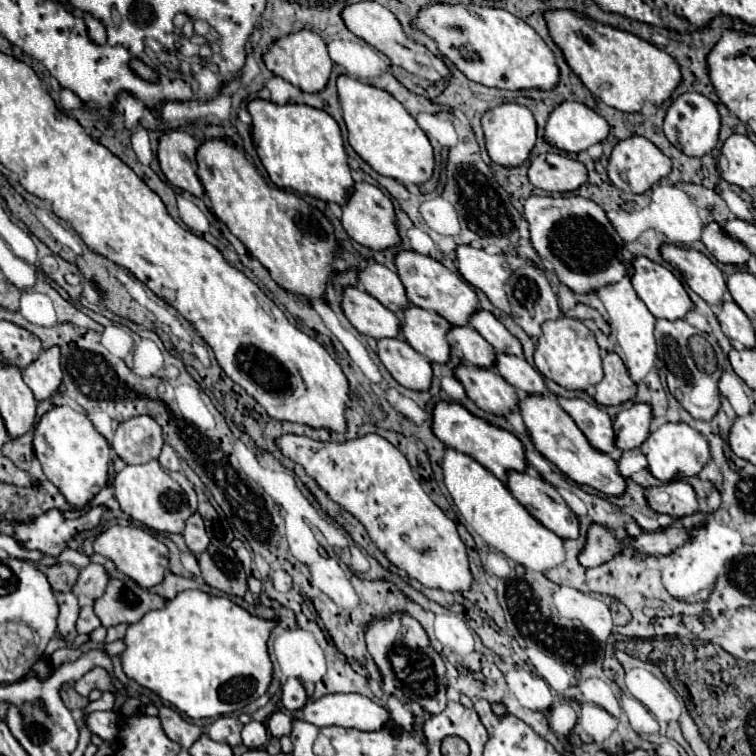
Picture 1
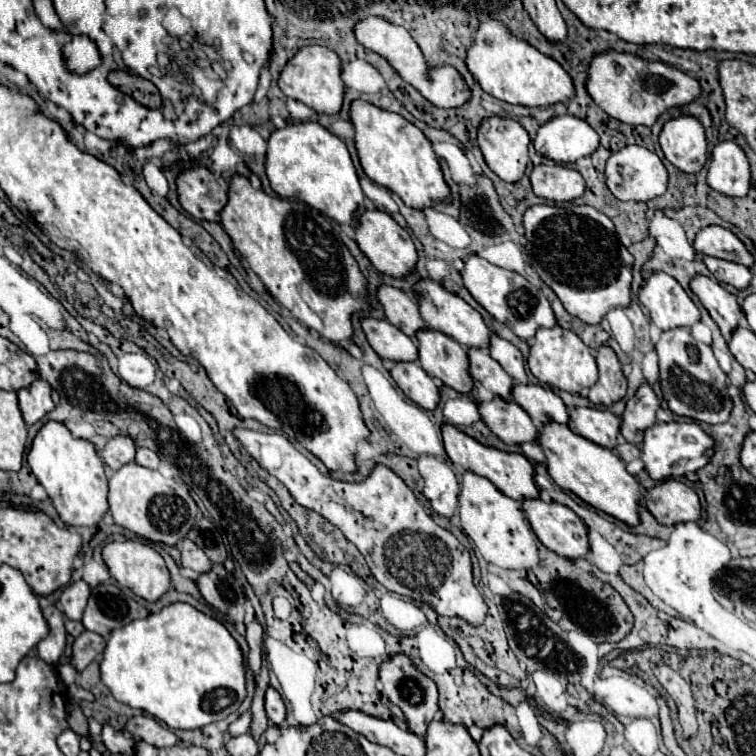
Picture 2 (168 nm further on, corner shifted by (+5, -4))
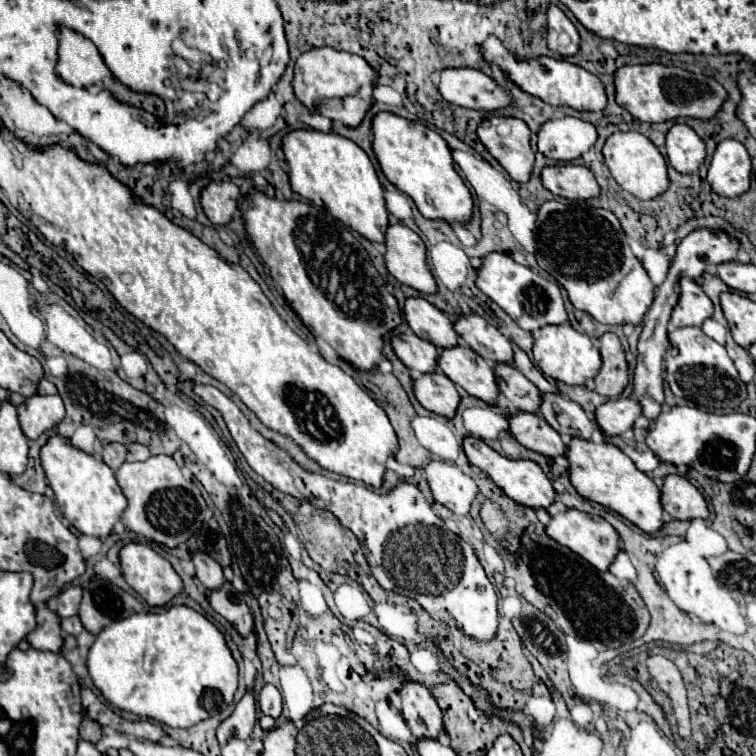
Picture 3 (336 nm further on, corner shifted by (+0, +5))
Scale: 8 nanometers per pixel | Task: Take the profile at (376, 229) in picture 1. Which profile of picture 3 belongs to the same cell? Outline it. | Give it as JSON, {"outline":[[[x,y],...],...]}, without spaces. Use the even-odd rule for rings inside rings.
{"outline":[[[390,224],[388,232],[386,232],[386,268],[398,282],[402,282],[422,294],[436,294],[436,290],[438,290],[436,280],[426,262],[426,246],[424,246],[422,238],[414,230],[406,228],[404,224]]]}

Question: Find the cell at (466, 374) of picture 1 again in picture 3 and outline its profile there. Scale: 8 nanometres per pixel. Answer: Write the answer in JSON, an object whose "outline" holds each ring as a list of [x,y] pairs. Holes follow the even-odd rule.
{"outline":[[[518,412],[508,418],[510,432],[512,436],[526,448],[546,456],[546,458],[556,458],[564,456],[568,446],[562,442],[560,434],[540,416],[528,414],[528,412]]]}

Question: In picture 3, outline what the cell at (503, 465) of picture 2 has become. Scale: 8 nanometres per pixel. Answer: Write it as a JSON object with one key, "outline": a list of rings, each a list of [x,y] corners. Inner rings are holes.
{"outline":[[[468,436],[464,440],[464,452],[470,460],[470,464],[478,466],[482,472],[486,472],[492,482],[502,488],[502,492],[512,498],[514,502],[518,502],[520,506],[528,506],[528,508],[544,508],[548,510],[552,506],[552,502],[556,500],[556,492],[552,488],[552,482],[548,480],[548,476],[542,472],[542,468],[532,462],[532,460],[510,460],[498,452],[494,452],[490,446],[486,446],[482,440]]]}

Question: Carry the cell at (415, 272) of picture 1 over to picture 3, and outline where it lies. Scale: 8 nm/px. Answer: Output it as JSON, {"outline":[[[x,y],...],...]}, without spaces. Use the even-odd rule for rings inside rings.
{"outline":[[[478,314],[460,316],[454,326],[460,338],[484,360],[490,360],[494,364],[514,364],[512,342]]]}

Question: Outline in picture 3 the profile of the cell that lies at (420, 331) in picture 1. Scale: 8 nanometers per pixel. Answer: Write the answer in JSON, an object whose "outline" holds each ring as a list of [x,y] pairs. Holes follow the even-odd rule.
{"outline":[[[460,344],[452,350],[442,350],[440,370],[458,386],[462,386],[470,396],[496,406],[500,388],[494,376],[494,364],[480,358],[472,348]]]}

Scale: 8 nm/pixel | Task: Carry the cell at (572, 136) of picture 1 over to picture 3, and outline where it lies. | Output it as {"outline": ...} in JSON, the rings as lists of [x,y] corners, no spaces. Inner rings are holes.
{"outline":[[[566,116],[548,120],[538,130],[538,152],[552,160],[570,162],[588,152],[594,146],[596,138],[596,128],[580,118]]]}

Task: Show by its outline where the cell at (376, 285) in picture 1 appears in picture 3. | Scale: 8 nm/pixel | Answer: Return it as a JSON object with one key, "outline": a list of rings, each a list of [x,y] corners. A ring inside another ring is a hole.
{"outline":[[[406,298],[404,320],[418,338],[428,340],[442,350],[454,348],[460,342],[460,336],[454,330],[454,320],[424,298]]]}

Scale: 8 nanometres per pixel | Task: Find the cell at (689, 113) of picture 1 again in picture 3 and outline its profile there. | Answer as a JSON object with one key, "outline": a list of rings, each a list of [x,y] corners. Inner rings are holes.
{"outline":[[[674,124],[666,136],[666,154],[676,172],[692,174],[704,162],[706,146],[690,126]]]}

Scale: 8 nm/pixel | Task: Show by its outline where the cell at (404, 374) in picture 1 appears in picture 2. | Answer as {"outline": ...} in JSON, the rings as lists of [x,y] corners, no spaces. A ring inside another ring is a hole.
{"outline":[[[397,361],[389,369],[397,387],[419,407],[435,409],[439,403],[439,387],[415,361]]]}

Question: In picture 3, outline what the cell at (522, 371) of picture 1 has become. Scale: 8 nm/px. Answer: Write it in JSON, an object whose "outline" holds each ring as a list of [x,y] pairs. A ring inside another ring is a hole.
{"outline":[[[546,394],[540,406],[542,418],[562,436],[566,438],[582,438],[590,440],[596,424],[586,416],[586,412],[576,406],[576,402],[566,400],[558,394]]]}

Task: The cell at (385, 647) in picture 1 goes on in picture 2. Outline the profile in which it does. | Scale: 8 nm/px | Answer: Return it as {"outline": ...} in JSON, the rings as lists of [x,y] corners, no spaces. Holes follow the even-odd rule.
{"outline":[[[399,651],[395,655],[391,655],[387,661],[381,663],[379,667],[379,679],[383,683],[383,693],[389,697],[389,701],[397,707],[401,707],[401,711],[405,713],[407,717],[407,727],[409,731],[413,731],[415,735],[423,737],[425,731],[427,731],[427,723],[433,721],[435,717],[439,717],[439,693],[437,693],[437,685],[431,677],[427,677],[425,673],[421,673],[417,669],[417,665],[413,663],[413,659]]]}

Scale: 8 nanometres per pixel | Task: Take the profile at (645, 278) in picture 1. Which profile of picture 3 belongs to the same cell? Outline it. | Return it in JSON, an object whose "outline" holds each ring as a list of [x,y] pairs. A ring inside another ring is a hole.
{"outline":[[[684,278],[680,286],[682,286],[680,302],[676,304],[676,310],[672,312],[670,322],[674,326],[702,326],[702,322],[714,314],[712,300],[690,278]]]}

